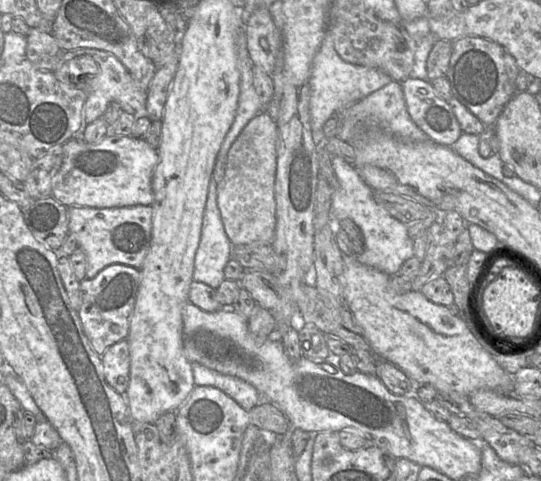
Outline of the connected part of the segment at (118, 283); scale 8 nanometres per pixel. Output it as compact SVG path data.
M111 264L94 278L85 278L80 282L81 305L78 316L92 349L99 356L112 344L127 338L140 278L139 268Z

